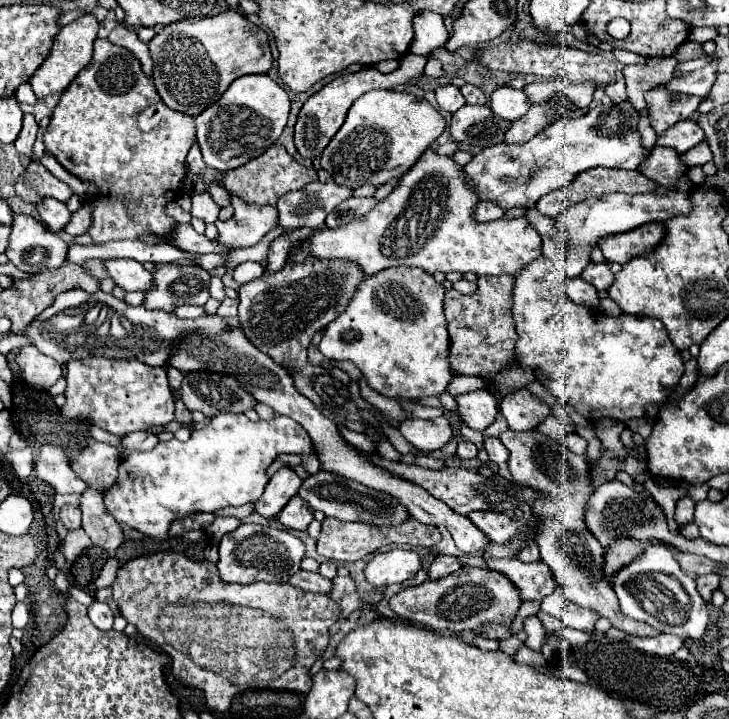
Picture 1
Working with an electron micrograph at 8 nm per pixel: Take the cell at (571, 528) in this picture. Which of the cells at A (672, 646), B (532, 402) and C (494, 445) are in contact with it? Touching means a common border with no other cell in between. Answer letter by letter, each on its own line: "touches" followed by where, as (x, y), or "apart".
A: touches (643, 636)
B: touches (521, 431)
C: touches (505, 448)

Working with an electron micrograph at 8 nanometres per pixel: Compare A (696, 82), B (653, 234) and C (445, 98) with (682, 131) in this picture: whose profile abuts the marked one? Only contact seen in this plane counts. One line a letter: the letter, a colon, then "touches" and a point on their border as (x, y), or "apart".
A: apart
B: apart
C: apart

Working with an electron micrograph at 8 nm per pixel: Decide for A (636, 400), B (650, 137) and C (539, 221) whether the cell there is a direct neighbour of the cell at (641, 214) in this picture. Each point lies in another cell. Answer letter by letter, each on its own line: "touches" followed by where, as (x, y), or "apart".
A: touches (558, 268)
B: apart
C: touches (556, 226)

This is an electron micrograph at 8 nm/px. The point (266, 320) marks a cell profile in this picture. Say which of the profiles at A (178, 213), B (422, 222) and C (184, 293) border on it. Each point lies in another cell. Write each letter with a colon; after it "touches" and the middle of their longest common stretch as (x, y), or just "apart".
A: apart
B: touches (330, 259)
C: apart

